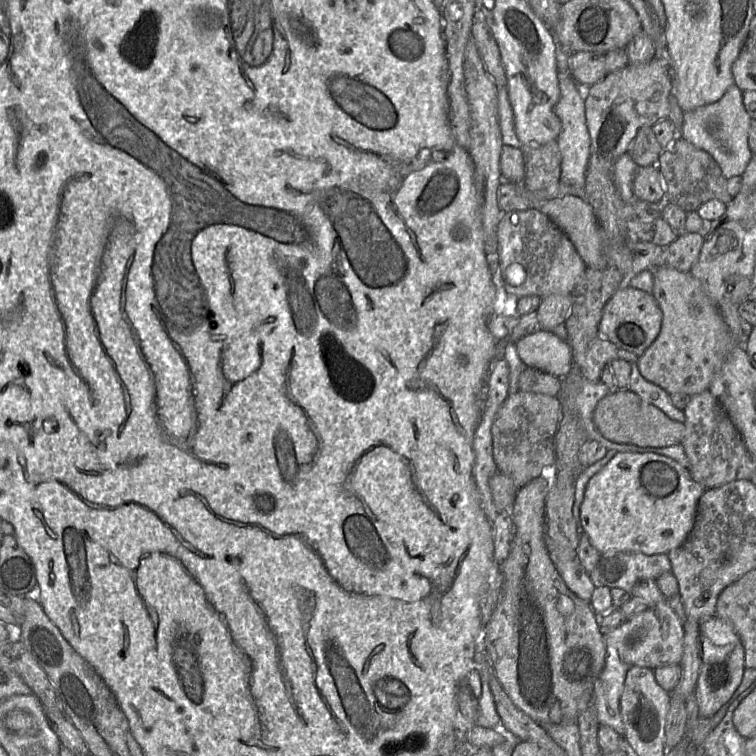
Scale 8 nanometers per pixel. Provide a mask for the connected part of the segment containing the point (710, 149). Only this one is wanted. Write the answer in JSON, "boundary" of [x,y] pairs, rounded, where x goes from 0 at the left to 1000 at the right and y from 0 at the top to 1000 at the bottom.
{"boundary":[[[971,111],[951,134],[905,148],[898,181],[938,202],[964,237],[980,233],[996,206],[989,189],[995,160],[983,138],[983,119]]]}

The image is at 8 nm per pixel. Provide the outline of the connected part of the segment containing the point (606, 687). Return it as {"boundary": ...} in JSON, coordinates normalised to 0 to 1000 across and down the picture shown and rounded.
{"boundary":[[[803,853],[800,882],[786,909],[784,934],[792,959],[806,960],[821,974],[825,974],[825,959],[820,923],[832,882],[823,874],[816,858]]]}

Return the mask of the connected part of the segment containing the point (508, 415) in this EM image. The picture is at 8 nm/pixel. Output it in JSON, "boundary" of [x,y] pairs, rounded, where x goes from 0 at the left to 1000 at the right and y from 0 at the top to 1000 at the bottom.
{"boundary":[[[684,517],[664,533],[651,562],[652,607],[657,623],[675,631],[684,647],[729,626],[734,614],[734,575],[742,554],[737,524]]]}

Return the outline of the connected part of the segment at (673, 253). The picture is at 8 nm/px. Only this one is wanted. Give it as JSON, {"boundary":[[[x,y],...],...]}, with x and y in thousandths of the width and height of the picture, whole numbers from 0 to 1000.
{"boundary":[[[926,308],[898,310],[884,325],[884,337],[878,352],[911,361],[923,344],[933,315]]]}

